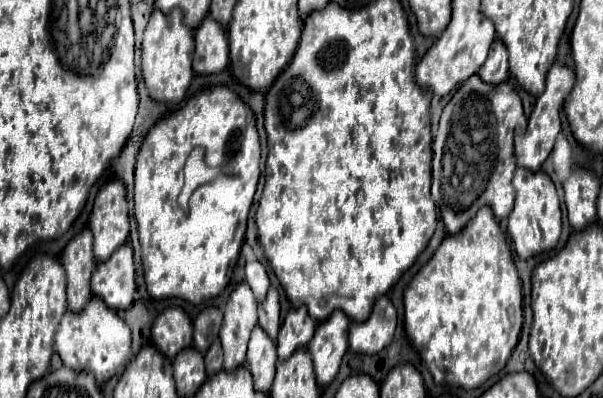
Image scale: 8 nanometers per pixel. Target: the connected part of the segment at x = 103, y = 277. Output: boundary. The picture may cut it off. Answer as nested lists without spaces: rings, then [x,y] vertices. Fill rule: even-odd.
[[[125,242],[119,246],[119,250],[115,250],[115,254],[111,254],[107,262],[99,262],[95,266],[91,290],[113,310],[125,310],[131,306],[135,294],[135,264],[131,244]]]

